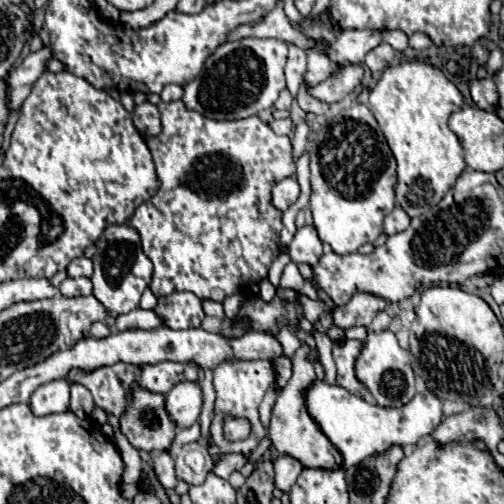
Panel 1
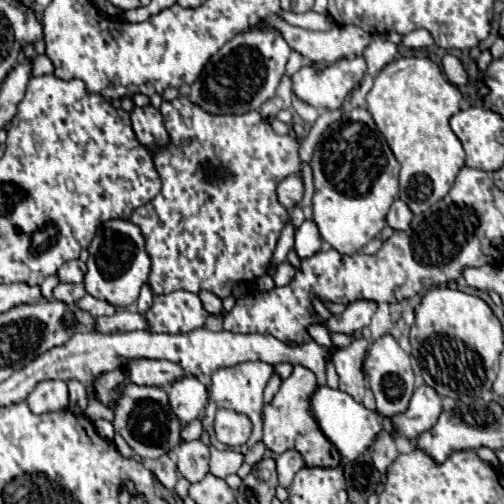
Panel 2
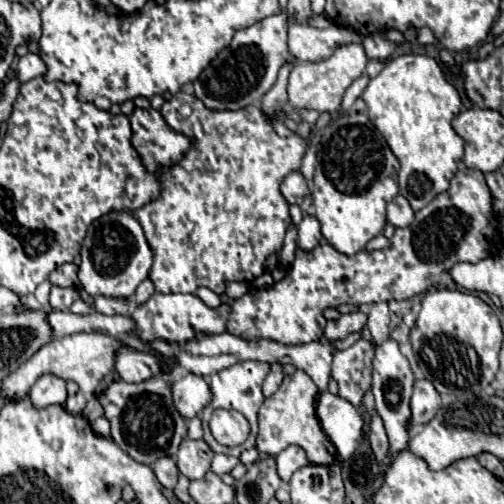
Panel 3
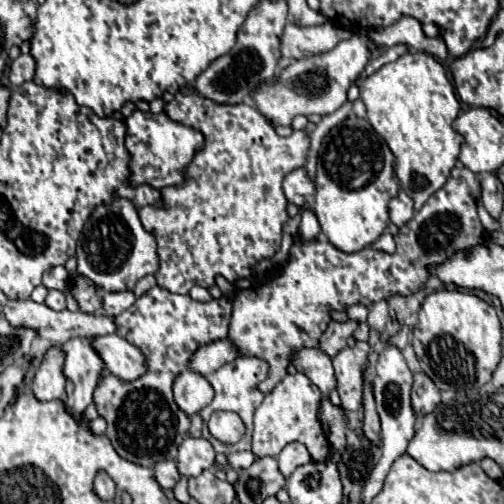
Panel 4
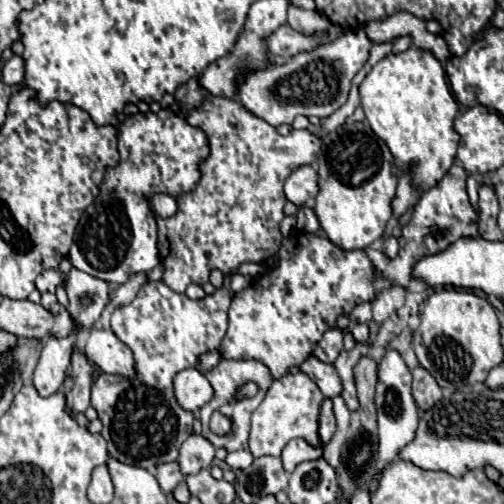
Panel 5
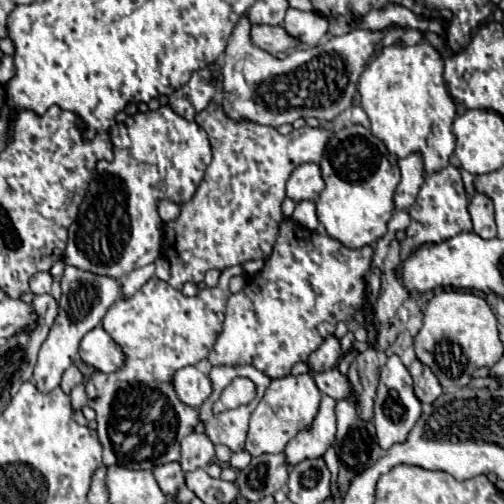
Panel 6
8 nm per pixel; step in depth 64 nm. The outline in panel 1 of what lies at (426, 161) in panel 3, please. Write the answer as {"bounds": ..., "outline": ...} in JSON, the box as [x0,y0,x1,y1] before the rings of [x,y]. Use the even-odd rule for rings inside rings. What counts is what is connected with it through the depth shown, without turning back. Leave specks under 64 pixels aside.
{"bounds":[370,60,466,218],"outline":[[[418,60],[388,66],[370,92],[370,110],[398,162],[396,200],[410,218],[436,206],[466,168],[460,140],[448,128],[450,114],[462,102],[460,90],[442,70]]]}

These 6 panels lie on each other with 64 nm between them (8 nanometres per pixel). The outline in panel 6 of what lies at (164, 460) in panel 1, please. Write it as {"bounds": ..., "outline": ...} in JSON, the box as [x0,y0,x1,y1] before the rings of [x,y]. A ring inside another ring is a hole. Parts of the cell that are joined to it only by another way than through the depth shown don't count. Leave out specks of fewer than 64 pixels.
{"bounds":[154,462,184,496],"outline":[[[178,462],[162,464],[160,468],[154,468],[154,478],[164,494],[176,496],[178,490],[184,486],[184,472]]]}

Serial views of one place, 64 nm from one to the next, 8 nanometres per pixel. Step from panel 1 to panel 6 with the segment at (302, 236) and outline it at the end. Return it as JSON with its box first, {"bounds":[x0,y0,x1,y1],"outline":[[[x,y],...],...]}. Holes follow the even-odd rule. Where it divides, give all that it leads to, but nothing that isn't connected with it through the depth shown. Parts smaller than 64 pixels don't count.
{"bounds":[292,200,318,230],"outline":[[[302,200],[296,204],[296,210],[292,214],[292,220],[296,220],[300,226],[308,228],[308,230],[316,230],[318,228],[318,218],[316,218],[316,206],[310,200]]]}

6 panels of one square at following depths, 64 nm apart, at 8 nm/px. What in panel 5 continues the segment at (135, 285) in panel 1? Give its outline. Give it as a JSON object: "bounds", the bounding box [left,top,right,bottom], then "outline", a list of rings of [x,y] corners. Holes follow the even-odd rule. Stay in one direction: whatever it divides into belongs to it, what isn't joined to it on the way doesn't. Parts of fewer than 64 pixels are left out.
{"bounds":[68,108,210,284],"outline":[[[164,108],[156,114],[138,112],[134,116],[128,116],[118,126],[118,152],[120,160],[114,168],[106,168],[104,180],[98,188],[98,196],[90,206],[86,206],[68,252],[68,260],[74,268],[88,272],[90,276],[96,276],[100,280],[108,280],[110,284],[124,284],[124,280],[128,280],[132,272],[150,272],[160,262],[156,248],[158,228],[150,198],[160,192],[170,196],[182,196],[192,192],[200,180],[200,164],[208,158],[210,148],[202,128],[190,126],[180,114]]]}

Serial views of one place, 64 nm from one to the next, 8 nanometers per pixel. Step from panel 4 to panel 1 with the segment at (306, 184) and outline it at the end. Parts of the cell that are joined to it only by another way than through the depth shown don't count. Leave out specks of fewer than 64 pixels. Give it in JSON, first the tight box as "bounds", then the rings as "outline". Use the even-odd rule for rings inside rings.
{"bounds":[272,178,300,210],"outline":[[[284,178],[282,182],[278,182],[272,190],[272,204],[280,210],[286,210],[288,206],[292,206],[300,196],[300,186],[294,178]]]}

